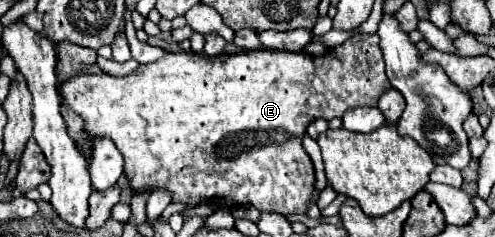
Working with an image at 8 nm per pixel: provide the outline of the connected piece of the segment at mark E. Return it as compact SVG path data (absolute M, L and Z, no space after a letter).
M356 34L348 42L328 48L320 56L310 56L306 52L282 52L282 50L244 50L236 54L220 54L220 56L204 56L204 54L192 54L192 52L176 52L168 54L152 64L140 66L136 72L124 78L114 78L108 74L80 74L74 76L70 82L62 84L60 96L62 100L84 118L84 130L92 138L100 136L110 136L116 148L122 152L124 162L126 162L126 178L130 186L140 192L144 188L170 188L172 190L172 200L174 202L184 202L184 204L198 204L204 198L230 198L234 204L252 204L258 210L264 212L278 212L278 214L304 214L308 208L308 202L312 196L318 192L314 190L314 166L310 156L306 154L302 146L302 138L306 134L306 128L310 122L324 118L336 118L342 116L346 110L356 108L356 106L376 106L380 94L388 92L392 86L386 78L384 72L384 60L382 52L378 46L378 34Z

